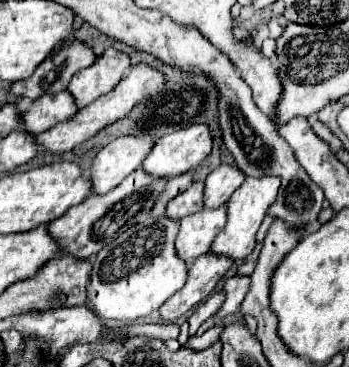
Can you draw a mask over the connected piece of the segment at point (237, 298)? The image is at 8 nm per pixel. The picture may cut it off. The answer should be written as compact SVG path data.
M236 274L236 276L228 278L228 280L224 282L224 290L226 290L226 296L228 296L228 298L226 298L224 306L218 310L218 314L216 314L214 318L224 316L224 314L230 314L230 312L236 312L238 306L242 304L242 300L244 300L248 288L250 288L250 278L248 278L248 276L238 276L238 274Z

